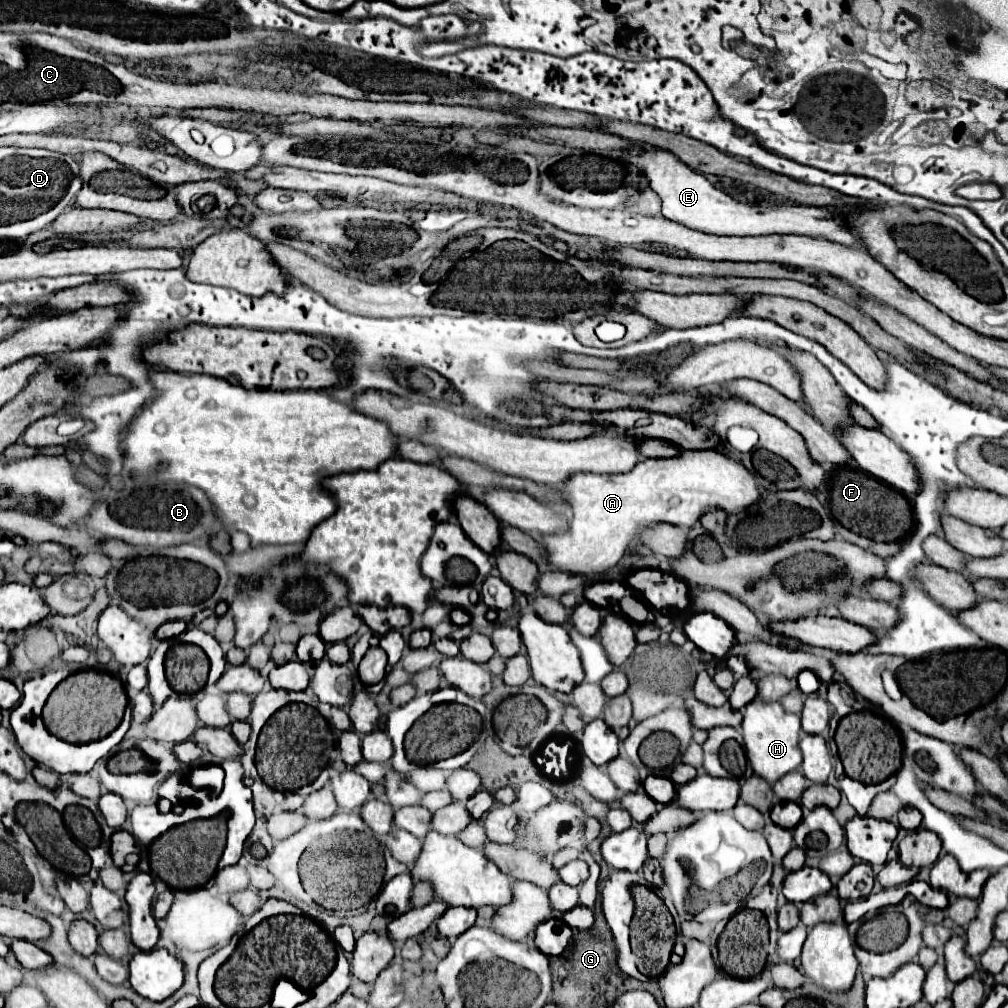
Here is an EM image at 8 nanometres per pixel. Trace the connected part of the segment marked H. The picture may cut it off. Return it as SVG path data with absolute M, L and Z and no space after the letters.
M751 701L743 709L743 723L741 723L741 735L743 745L747 753L747 761L751 763L755 775L763 777L767 783L779 781L789 771L795 771L801 765L801 751L799 751L799 739L801 739L801 713L785 713L781 709L781 703L763 703L763 701Z

